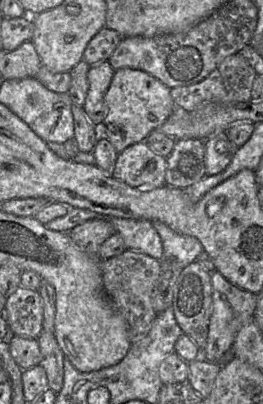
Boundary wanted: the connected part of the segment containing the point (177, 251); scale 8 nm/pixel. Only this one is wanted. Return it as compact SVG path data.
M158 220L152 221L152 225L160 235L164 256L176 258L183 268L195 262L204 251L197 238L180 234Z

